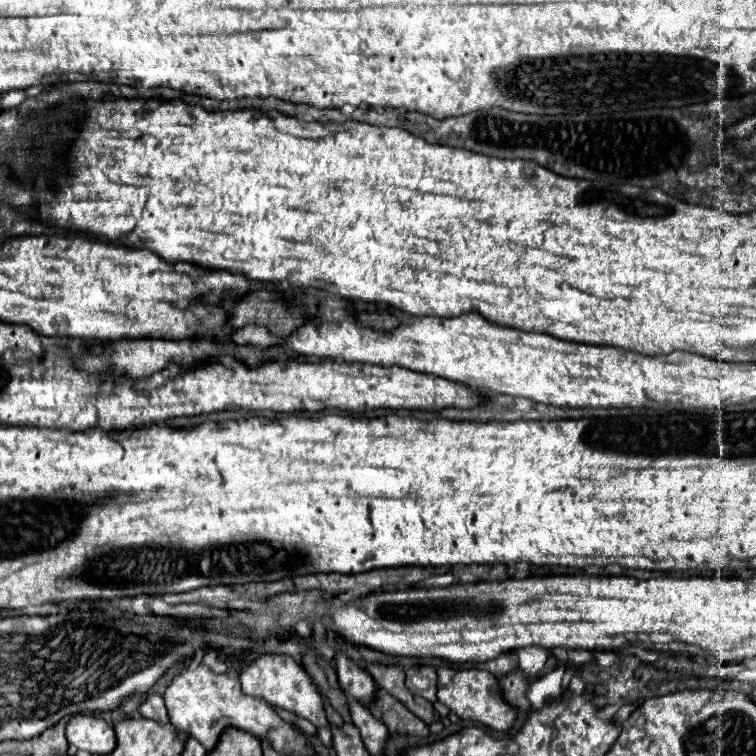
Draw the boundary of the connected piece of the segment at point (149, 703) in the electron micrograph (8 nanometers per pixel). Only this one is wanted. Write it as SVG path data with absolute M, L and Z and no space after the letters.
M150 694L146 698L146 702L140 706L140 714L144 718L150 718L150 720L156 720L158 724L168 724L170 718L168 718L168 712L166 712L166 706L164 706L164 700L162 696L158 694Z

